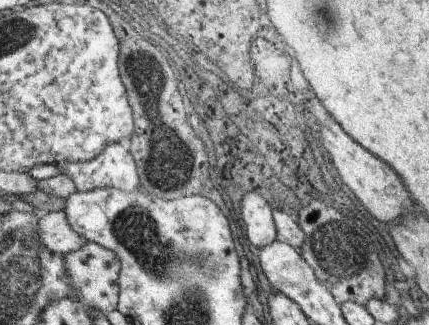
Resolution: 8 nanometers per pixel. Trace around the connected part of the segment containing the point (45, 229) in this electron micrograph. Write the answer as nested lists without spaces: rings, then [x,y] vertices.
[[[64,211],[40,213],[38,231],[44,247],[61,256],[75,252],[87,243],[87,239],[71,228]]]

